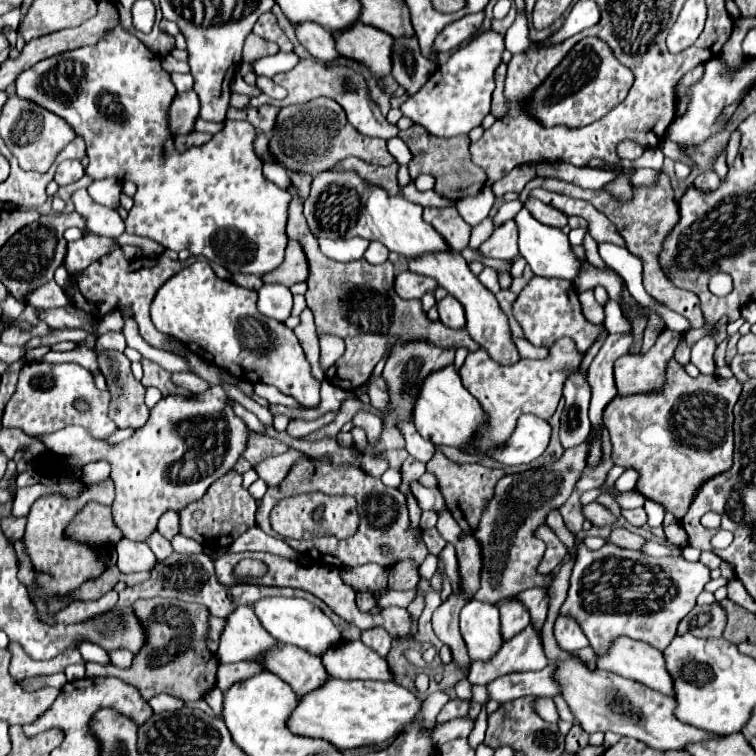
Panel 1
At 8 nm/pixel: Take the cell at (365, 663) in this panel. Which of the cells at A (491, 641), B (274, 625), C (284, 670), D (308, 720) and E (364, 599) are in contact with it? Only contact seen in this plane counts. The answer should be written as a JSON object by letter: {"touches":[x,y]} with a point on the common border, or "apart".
{"A":"apart","B":{"touches":[333,647]},"C":{"touches":[325,668]},"D":{"touches":[362,680]},"E":"apart"}

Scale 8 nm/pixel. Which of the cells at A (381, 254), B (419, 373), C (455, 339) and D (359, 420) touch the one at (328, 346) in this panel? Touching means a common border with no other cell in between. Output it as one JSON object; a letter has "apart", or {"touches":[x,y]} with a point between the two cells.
{"A":"apart","B":"apart","C":{"touches":[344,348]},"D":"apart"}

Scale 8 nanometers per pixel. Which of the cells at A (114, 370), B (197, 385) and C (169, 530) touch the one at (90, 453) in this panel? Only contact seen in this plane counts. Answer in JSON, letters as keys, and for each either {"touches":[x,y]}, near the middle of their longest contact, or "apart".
{"A":{"touches":[145,421]},"B":{"touches":[201,392]},"C":{"touches":[161,516]}}

